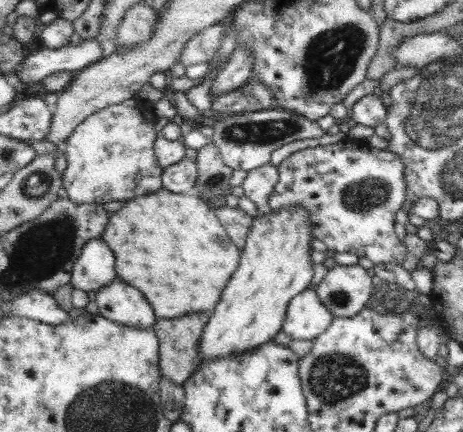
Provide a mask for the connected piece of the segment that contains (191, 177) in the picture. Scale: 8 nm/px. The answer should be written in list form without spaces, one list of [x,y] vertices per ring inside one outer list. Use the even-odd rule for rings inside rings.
[[[184,157],[180,162],[164,167],[161,176],[162,186],[176,194],[191,194],[196,186],[198,166],[196,162]]]

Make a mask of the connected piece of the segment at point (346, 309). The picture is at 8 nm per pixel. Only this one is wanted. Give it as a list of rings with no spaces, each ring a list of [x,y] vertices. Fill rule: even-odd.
[[[336,263],[314,292],[332,316],[350,318],[366,307],[372,294],[372,278],[358,263],[347,266]]]

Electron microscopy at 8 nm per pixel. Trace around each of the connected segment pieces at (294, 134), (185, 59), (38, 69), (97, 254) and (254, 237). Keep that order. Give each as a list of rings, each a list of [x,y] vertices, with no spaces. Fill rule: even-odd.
[[[269,109],[256,112],[242,112],[212,123],[214,135],[210,139],[220,152],[224,164],[233,170],[254,170],[270,162],[274,150],[293,140],[308,140],[320,138],[327,132],[316,121],[306,120],[294,112],[279,109]]]
[[[222,24],[202,28],[182,47],[179,63],[186,67],[200,62],[209,62],[221,45],[222,35],[224,35]]]
[[[96,39],[80,44],[64,45],[59,49],[42,48],[35,54],[26,54],[26,59],[14,70],[23,84],[22,92],[28,86],[41,83],[46,76],[54,72],[78,72],[84,67],[103,58],[103,50]]]
[[[101,238],[88,240],[71,272],[70,284],[83,291],[97,291],[116,278],[114,254]]]
[[[300,206],[260,213],[252,219],[238,268],[204,325],[196,369],[208,360],[220,360],[222,356],[258,348],[272,341],[282,330],[288,303],[308,288],[314,275],[310,259],[311,233],[308,212]]]

